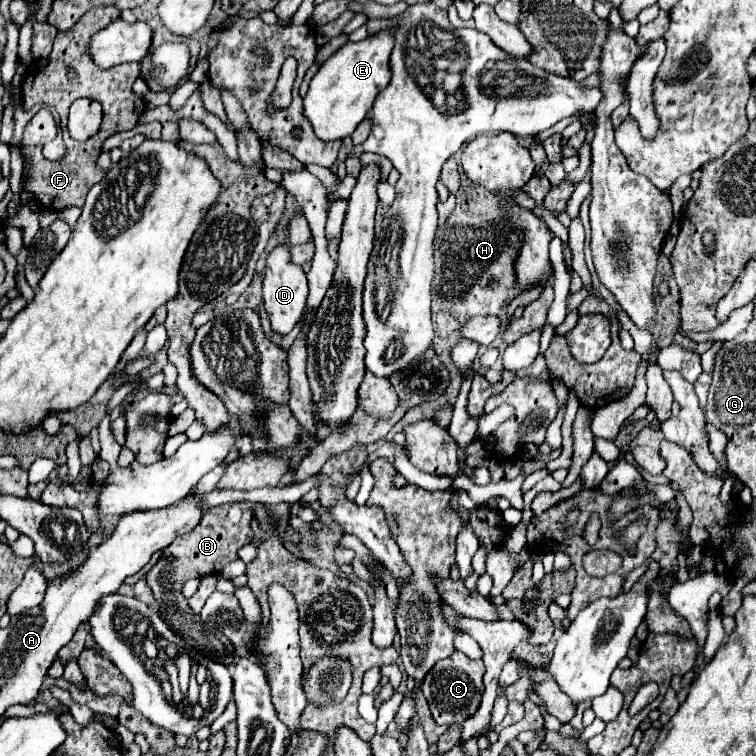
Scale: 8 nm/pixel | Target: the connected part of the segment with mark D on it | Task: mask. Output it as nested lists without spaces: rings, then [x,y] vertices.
[[[276,244],[274,250],[266,256],[266,270],[264,270],[264,282],[262,282],[262,296],[264,296],[264,310],[268,314],[268,320],[272,324],[272,330],[278,334],[288,334],[306,308],[308,298],[308,280],[302,266],[292,264],[290,258],[290,244]]]

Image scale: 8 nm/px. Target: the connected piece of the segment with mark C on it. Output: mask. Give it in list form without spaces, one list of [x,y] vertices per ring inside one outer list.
[[[456,652],[446,660],[438,660],[432,666],[432,672],[424,676],[420,688],[424,692],[424,698],[430,704],[430,712],[440,726],[450,726],[450,724],[462,724],[476,708],[480,708],[480,696],[484,692],[482,684],[484,676],[484,662],[482,660],[470,660],[466,654]]]

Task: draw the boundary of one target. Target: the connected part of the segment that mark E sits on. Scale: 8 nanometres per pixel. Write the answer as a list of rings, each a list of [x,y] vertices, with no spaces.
[[[392,26],[360,42],[346,42],[314,74],[310,90],[304,96],[304,116],[312,122],[314,132],[320,140],[346,138],[366,118],[378,92],[382,92],[388,86],[388,80],[392,78],[388,60],[396,40],[396,32],[398,26]]]

